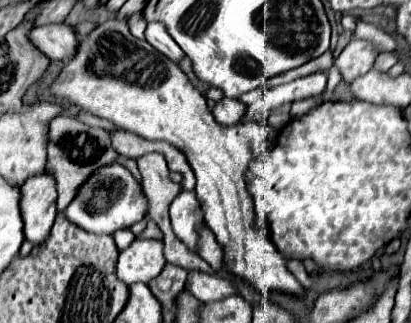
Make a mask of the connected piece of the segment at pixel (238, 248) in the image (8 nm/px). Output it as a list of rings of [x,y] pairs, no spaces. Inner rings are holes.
[[[106,20],[98,24],[78,46],[76,56],[64,66],[62,74],[52,84],[52,94],[60,96],[64,100],[74,102],[82,110],[100,116],[104,120],[110,120],[118,128],[138,134],[146,140],[164,140],[178,150],[182,150],[188,156],[188,164],[194,170],[196,176],[196,196],[200,200],[200,206],[204,210],[204,224],[214,232],[218,244],[222,244],[224,250],[224,270],[244,282],[248,282],[256,292],[268,296],[270,292],[282,292],[290,296],[304,296],[302,286],[298,280],[288,272],[286,262],[282,260],[282,254],[278,254],[276,246],[270,242],[270,230],[264,226],[258,226],[254,230],[256,212],[254,212],[254,200],[246,190],[244,184],[244,172],[250,164],[250,160],[262,156],[262,152],[268,152],[274,148],[276,132],[272,132],[262,122],[238,122],[234,126],[222,126],[214,120],[206,98],[190,84],[186,74],[180,70],[180,66],[166,56],[162,56],[156,48],[150,48],[146,40],[138,40],[130,34],[126,20]]]

